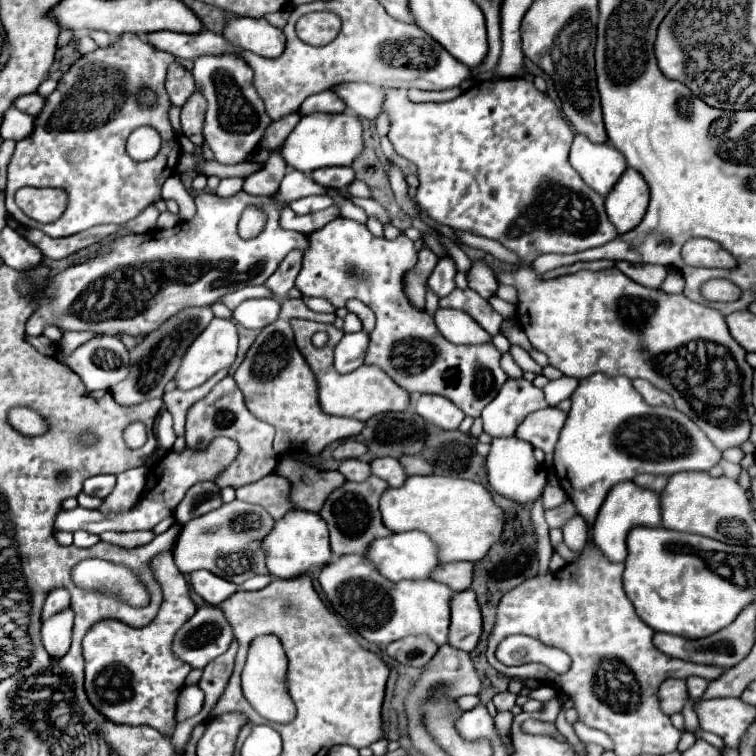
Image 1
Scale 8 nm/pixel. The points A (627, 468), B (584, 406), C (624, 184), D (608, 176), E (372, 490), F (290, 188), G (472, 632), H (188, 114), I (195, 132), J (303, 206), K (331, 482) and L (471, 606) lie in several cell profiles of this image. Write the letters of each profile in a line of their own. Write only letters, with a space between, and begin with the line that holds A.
A B
C
D
E
F
G L
H I
J
K

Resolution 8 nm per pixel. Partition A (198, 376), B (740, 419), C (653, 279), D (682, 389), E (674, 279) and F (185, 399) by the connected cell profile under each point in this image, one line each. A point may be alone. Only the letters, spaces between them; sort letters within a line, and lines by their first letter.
A
B D
C
E
F

